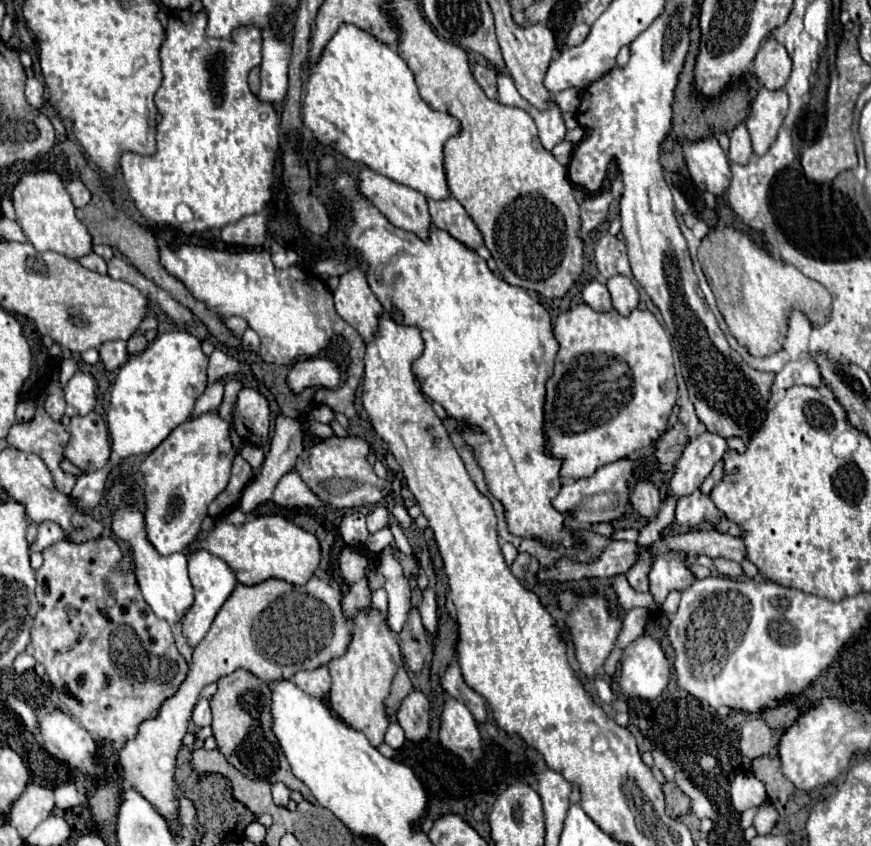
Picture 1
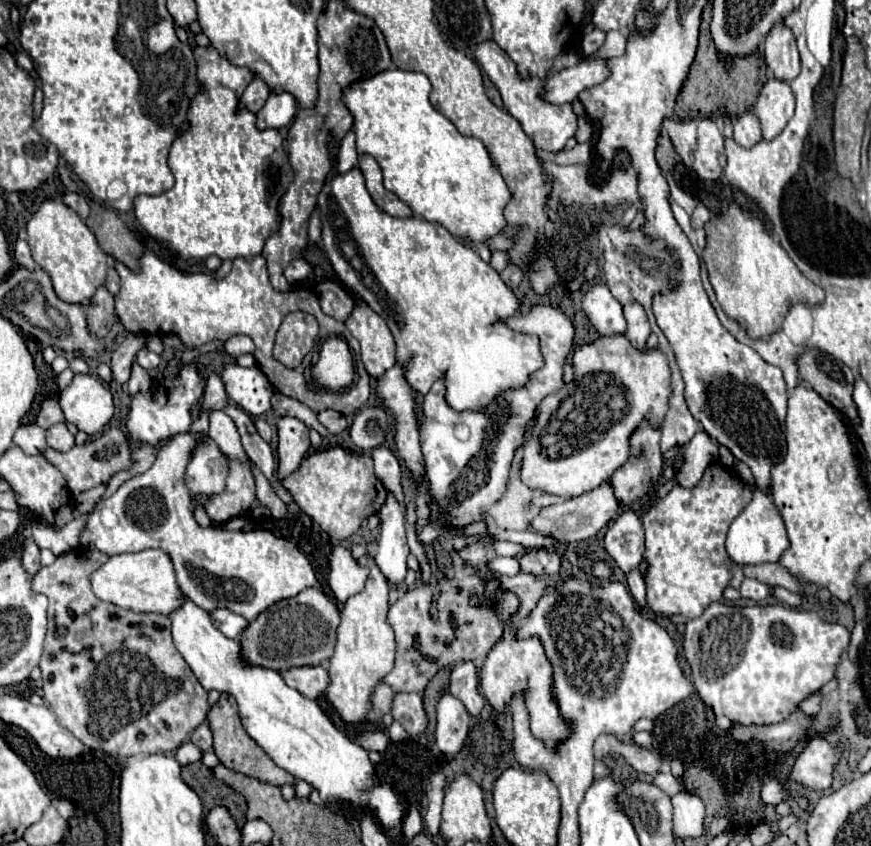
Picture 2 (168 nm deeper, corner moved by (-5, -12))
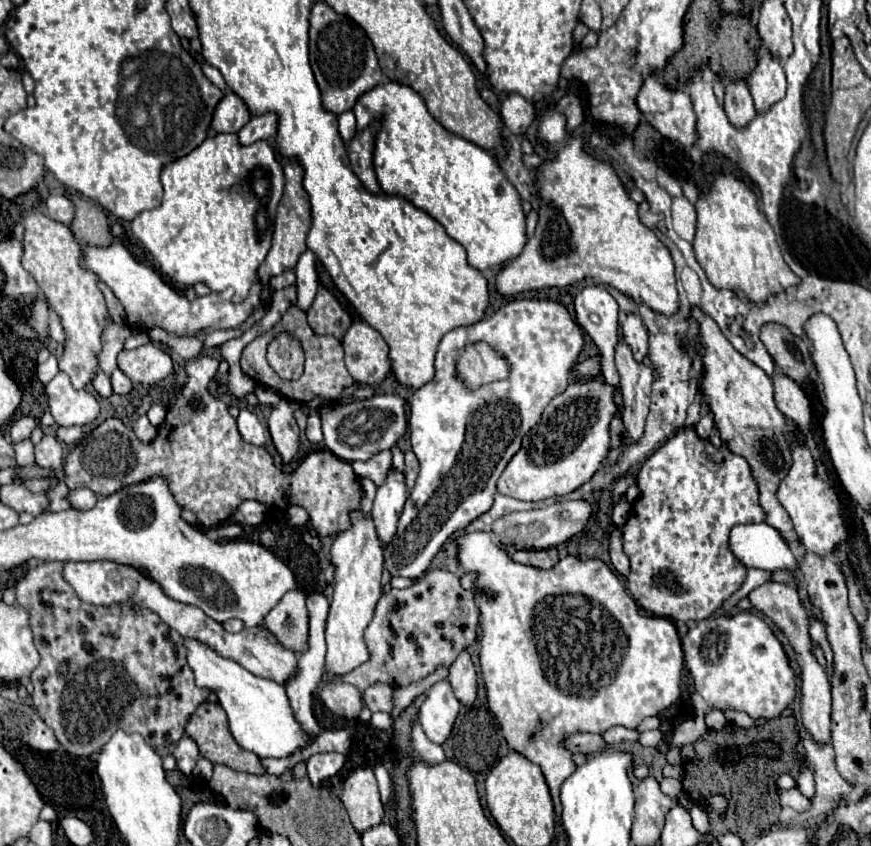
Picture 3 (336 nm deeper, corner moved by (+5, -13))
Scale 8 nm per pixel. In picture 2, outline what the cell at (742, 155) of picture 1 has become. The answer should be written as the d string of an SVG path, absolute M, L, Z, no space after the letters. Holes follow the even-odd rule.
M749 111L749 113L741 115L739 119L735 119L733 121L733 131L735 131L735 141L745 149L751 149L753 145L757 145L763 139L759 119L753 111Z

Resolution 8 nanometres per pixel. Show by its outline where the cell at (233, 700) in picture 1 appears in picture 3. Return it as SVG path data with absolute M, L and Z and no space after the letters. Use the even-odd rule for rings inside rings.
M203 702L203 704L195 710L195 714L187 720L187 724L185 724L185 734L187 734L191 740L195 740L195 744L199 746L199 754L205 756L205 758L209 758L213 764L225 764L225 766L229 766L229 768L233 768L233 770L239 770L239 772L263 774L265 768L261 766L261 760L259 760L253 752L241 748L241 746L235 742L235 738L233 738L231 732L229 732L229 724L227 724L225 720L227 720L227 716L225 716L225 712L223 712L223 708L221 708L219 704Z

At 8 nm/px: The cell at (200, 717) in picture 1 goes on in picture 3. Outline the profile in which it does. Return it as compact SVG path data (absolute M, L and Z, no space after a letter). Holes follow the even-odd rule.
M181 738L179 744L175 746L173 750L173 756L177 760L177 768L185 774L185 776L191 776L191 770L195 768L195 762L199 760L199 750L197 750L197 744L191 740L191 738Z

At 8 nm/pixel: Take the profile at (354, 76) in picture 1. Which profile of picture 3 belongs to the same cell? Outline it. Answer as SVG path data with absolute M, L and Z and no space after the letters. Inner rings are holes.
M397 82L365 92L353 112L357 116L357 132L367 128L375 116L383 116L381 130L375 136L373 158L383 192L399 194L435 218L467 250L469 266L485 270L521 254L527 242L521 198L491 152L445 130L429 114L425 100L409 86Z

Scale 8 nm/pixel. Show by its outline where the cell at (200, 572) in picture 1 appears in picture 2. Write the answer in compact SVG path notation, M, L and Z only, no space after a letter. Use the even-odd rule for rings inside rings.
M215 609L209 613L213 625L229 639L237 639L241 635L241 631L247 627L247 619L233 613L231 609Z

